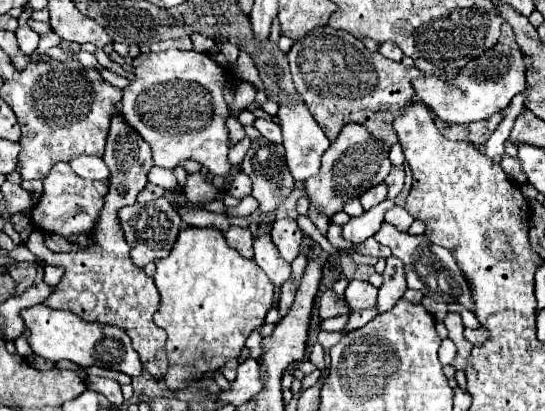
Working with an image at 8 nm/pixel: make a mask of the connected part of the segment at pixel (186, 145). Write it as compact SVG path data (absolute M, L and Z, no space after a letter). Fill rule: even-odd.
M167 49L163 53L141 53L139 57L135 57L133 67L135 81L123 89L121 113L125 121L151 145L155 165L173 169L183 159L193 159L199 161L213 177L225 177L231 169L231 163L227 161L227 151L231 149L231 143L225 125L229 111L223 97L223 89L229 79L227 69L223 69L209 53L179 49Z

